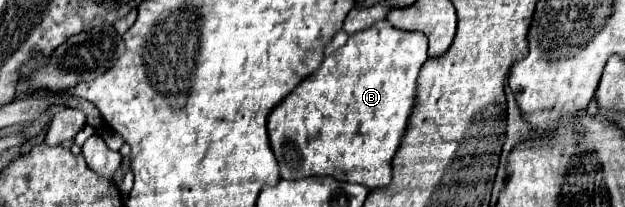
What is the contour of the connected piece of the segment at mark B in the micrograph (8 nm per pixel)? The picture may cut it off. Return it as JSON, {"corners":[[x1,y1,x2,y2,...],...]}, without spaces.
{"corners":[[380,20,348,38,336,52,324,58,322,66,302,80,268,118,270,148,280,164,284,180,306,176,332,176,342,182,362,184,370,190,382,188,392,180,392,156,404,136,408,116,414,108,416,78,428,58,428,38,422,32,404,32,388,20]]}

